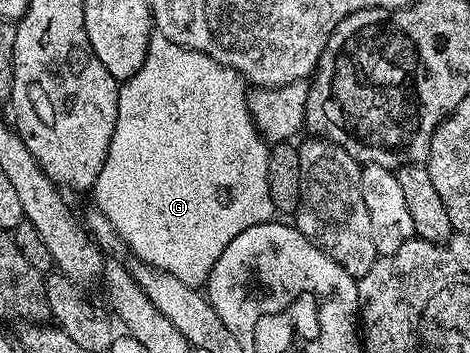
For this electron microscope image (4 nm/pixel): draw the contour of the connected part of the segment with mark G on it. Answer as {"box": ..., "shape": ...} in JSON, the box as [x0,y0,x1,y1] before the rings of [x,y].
{"box":[93,34,276,289],"shape":[[[152,34],[143,67],[137,69],[133,77],[122,80],[117,101],[117,125],[113,129],[113,141],[109,141],[109,153],[105,157],[105,165],[101,165],[101,173],[93,188],[94,206],[112,222],[113,229],[126,243],[126,250],[136,260],[172,274],[178,281],[183,281],[185,285],[196,289],[206,284],[213,265],[217,265],[217,257],[225,253],[225,245],[229,245],[229,241],[233,241],[237,233],[245,233],[245,229],[253,229],[253,225],[272,222],[276,214],[269,193],[269,144],[266,139],[260,137],[259,130],[255,128],[255,122],[251,119],[247,108],[248,90],[249,84],[242,75],[213,61],[213,57],[177,45],[164,35]]]}

